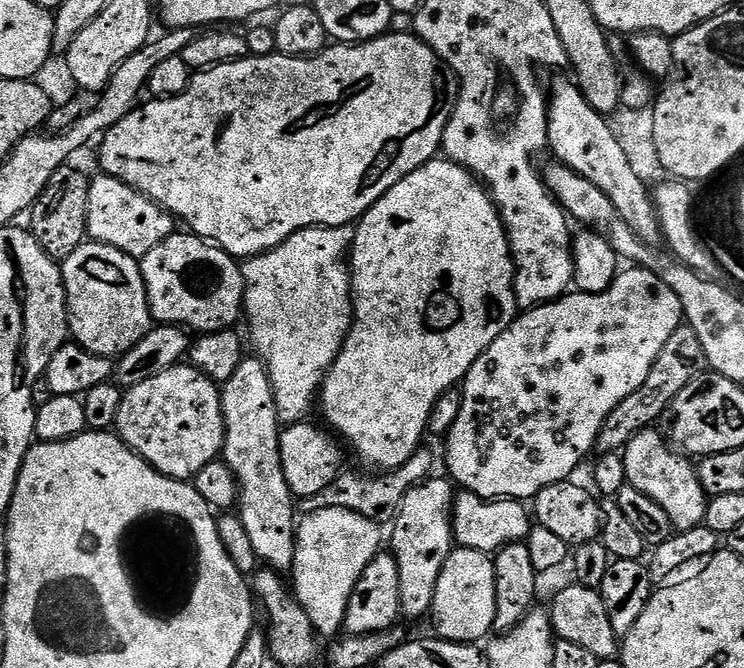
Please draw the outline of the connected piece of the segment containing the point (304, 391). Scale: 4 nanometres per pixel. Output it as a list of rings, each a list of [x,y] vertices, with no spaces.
[[[347,227],[304,228],[293,236],[287,236],[281,244],[275,244],[270,251],[249,256],[243,261],[242,316],[248,319],[248,336],[256,351],[253,353],[268,372],[276,414],[281,421],[303,421],[308,416],[308,406],[311,402],[313,405],[324,374],[336,360],[344,343],[350,327],[350,280],[346,275],[346,253],[349,248],[350,232]]]

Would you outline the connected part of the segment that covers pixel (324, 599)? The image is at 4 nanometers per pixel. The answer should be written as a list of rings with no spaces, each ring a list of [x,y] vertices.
[[[350,509],[314,510],[299,517],[290,591],[321,637],[335,637],[341,629],[345,607],[362,570],[381,551],[379,530],[376,522]]]

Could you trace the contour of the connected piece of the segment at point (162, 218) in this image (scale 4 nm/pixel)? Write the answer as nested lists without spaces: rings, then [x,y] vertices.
[[[96,174],[91,177],[86,198],[84,214],[84,230],[89,241],[114,246],[125,252],[127,256],[142,257],[154,246],[161,244],[166,237],[177,231],[178,224],[172,213],[159,208],[148,196],[143,196],[139,188],[132,188],[124,180],[118,180],[107,174]]]

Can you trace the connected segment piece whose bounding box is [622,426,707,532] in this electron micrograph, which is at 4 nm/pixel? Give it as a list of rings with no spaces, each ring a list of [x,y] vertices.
[[[649,426],[643,432],[637,432],[622,449],[627,487],[646,494],[646,498],[660,506],[676,532],[701,527],[707,508],[705,490],[694,475],[693,465],[688,465],[688,460],[673,451],[669,441],[663,435],[660,437],[655,430],[655,427]]]

